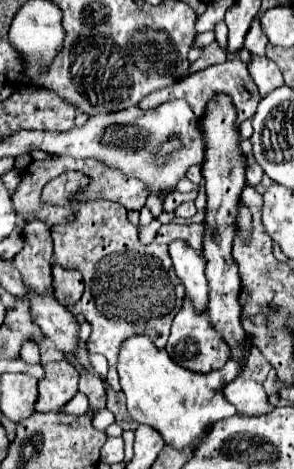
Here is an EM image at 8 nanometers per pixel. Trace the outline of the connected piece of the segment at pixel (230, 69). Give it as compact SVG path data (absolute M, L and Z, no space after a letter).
M238 58L228 60L228 62L224 62L224 64L208 66L208 68L200 70L200 72L194 72L194 74L186 76L184 80L180 80L180 82L176 82L176 84L170 84L170 86L162 88L162 90L156 90L156 92L148 94L142 102L138 102L138 106L142 106L142 108L154 108L154 106L158 106L158 104L162 104L162 102L166 102L166 100L184 98L184 100L192 106L192 110L194 110L194 114L196 114L196 120L200 120L202 114L204 114L206 102L208 102L214 94L218 94L218 92L224 92L224 94L232 96L234 106L236 106L236 110L238 110L238 124L240 124L242 120L246 120L246 118L252 118L252 116L256 114L256 106L258 106L258 102L260 102L260 94L258 94L258 88L256 88L256 84L254 84L254 80L252 80L250 74L248 74L246 64L242 64Z

